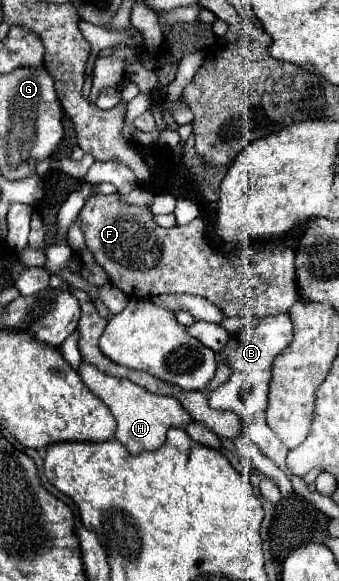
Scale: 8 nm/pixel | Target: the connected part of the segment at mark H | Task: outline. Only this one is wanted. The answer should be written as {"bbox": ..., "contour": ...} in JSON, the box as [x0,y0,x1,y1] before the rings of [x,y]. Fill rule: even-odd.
{"bbox":[80,361,190,455],"contour":[[[82,361],[80,363],[80,377],[84,379],[86,387],[100,397],[108,409],[112,411],[114,419],[116,419],[116,435],[132,455],[142,453],[142,451],[154,451],[158,449],[164,439],[166,439],[166,431],[168,427],[186,427],[190,421],[188,411],[174,399],[174,397],[166,397],[166,395],[156,395],[146,391],[140,385],[134,385],[130,379],[118,379],[118,377],[110,377],[102,371],[98,371],[94,365]]]}

